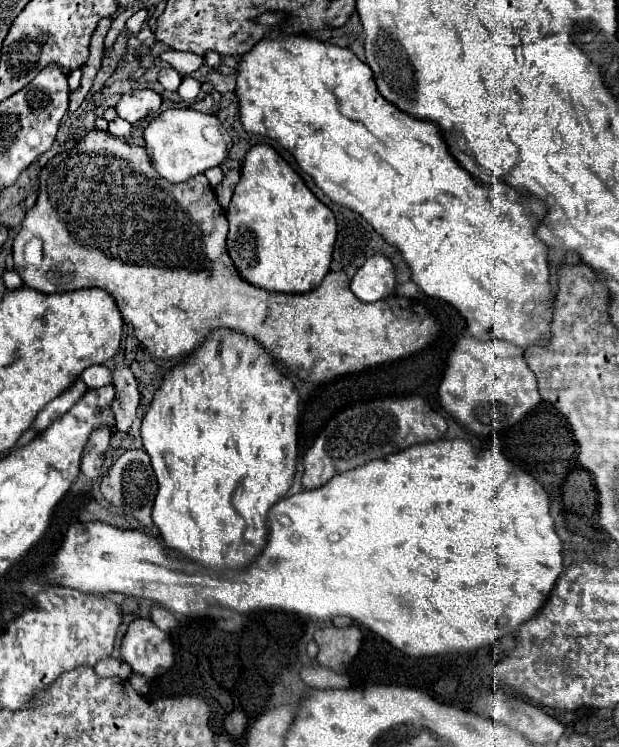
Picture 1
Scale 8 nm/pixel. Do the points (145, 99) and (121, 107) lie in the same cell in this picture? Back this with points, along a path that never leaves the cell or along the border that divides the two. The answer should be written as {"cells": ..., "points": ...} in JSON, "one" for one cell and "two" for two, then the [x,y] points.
{"cells":"one","points":[[141,106]]}

